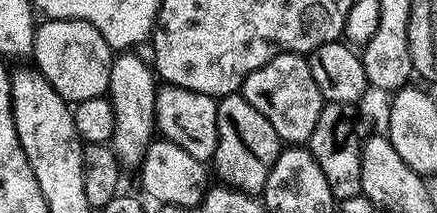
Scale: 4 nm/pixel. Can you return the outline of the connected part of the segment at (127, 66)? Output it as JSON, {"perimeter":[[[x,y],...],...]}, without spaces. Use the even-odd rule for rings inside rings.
{"perimeter":[[[119,53],[112,58],[111,72],[107,95],[113,105],[115,118],[115,132],[110,146],[115,148],[115,155],[124,168],[134,168],[142,160],[147,146],[156,134],[155,126],[155,93],[157,90],[157,76],[152,64],[147,63],[139,53]]]}

